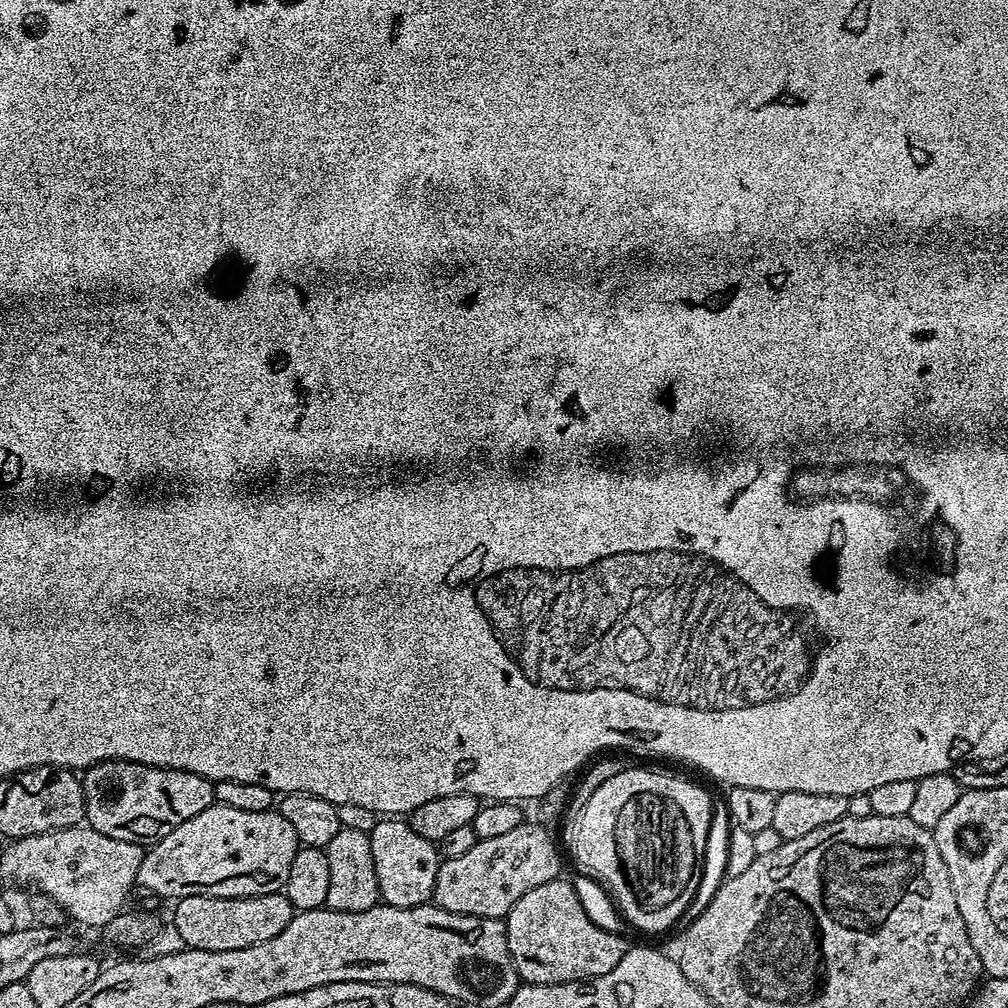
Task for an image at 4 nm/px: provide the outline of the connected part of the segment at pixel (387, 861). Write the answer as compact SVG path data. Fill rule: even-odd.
M404 818L377 819L374 830L368 833L368 837L370 854L374 854L374 874L378 874L381 901L399 908L413 908L429 903L442 863L437 845L422 838L422 834L418 834L418 830L414 830Z

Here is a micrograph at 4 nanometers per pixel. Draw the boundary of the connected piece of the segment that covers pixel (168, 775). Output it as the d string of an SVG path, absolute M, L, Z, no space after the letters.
M103 760L93 768L85 768L82 772L82 783L87 827L98 830L98 834L106 834L115 840L135 844L145 842L144 840L161 840L163 836L170 834L172 828L182 826L182 822L194 818L194 814L202 814L202 810L214 803L213 781L198 774L190 774L186 770L155 768L129 760Z

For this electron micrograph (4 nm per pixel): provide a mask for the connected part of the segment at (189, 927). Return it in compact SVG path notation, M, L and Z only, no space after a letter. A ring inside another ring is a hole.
M283 891L261 896L239 896L218 898L217 896L187 896L175 901L176 908L170 923L182 934L185 948L198 950L242 950L246 946L258 946L269 938L278 938L286 926L290 926L294 915L292 903Z

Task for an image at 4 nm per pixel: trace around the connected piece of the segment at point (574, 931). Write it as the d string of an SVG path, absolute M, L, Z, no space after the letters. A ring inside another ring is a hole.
M557 878L542 886L534 886L534 890L522 894L518 902L508 911L504 920L506 942L510 946L510 958L514 962L516 972L526 984L574 984L593 980L596 976L610 974L618 962L627 954L630 947L616 932L603 928L592 921L590 913L584 909L576 888L565 878Z

